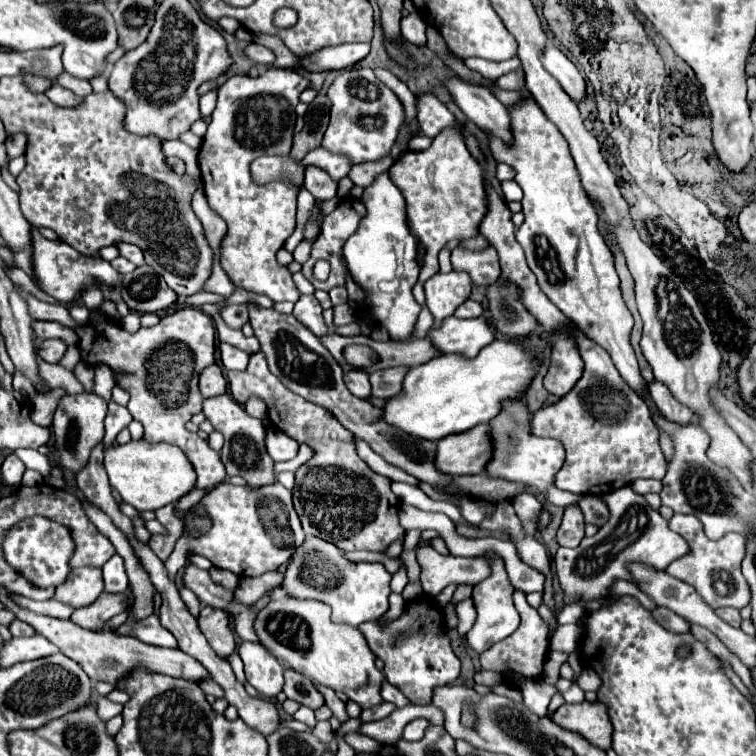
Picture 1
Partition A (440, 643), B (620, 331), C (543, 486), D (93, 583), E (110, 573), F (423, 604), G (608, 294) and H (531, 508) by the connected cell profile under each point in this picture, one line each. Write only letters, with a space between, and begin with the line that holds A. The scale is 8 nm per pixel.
A F
B G
C
D
E
H

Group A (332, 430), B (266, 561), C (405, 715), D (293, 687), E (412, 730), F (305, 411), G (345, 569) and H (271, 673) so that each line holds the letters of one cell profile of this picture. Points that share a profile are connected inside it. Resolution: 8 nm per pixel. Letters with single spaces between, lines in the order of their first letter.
A F
B
C
D
E
G
H

